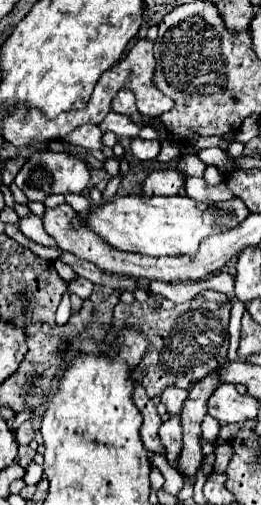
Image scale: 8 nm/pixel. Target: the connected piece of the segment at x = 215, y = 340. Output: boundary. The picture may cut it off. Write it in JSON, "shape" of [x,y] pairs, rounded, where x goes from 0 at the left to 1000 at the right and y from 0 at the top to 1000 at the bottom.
{"shape":[[[774,576],[697,604],[667,604],[621,584],[575,580],[552,600],[460,596],[437,608],[429,644],[452,651],[475,640],[498,640],[575,667],[575,691],[506,739],[506,750],[552,762],[567,786],[605,786],[651,762],[728,770],[751,754],[766,754],[766,747],[789,747],[874,715],[874,632],[881,596],[835,576]]]}

